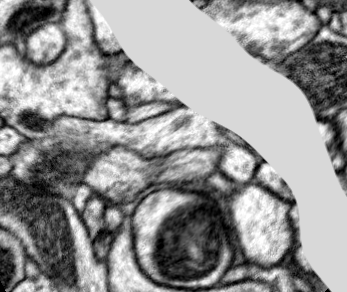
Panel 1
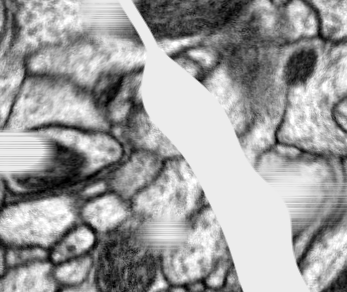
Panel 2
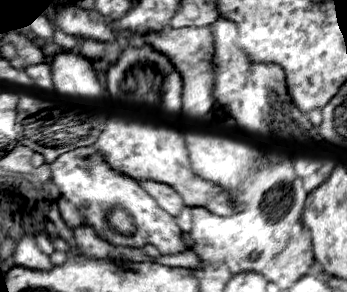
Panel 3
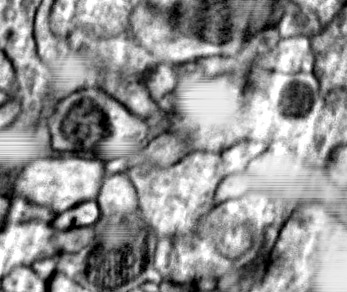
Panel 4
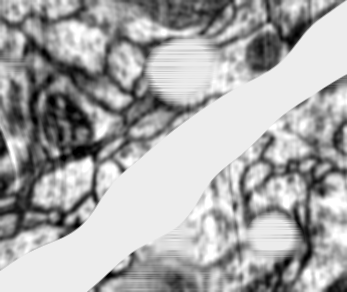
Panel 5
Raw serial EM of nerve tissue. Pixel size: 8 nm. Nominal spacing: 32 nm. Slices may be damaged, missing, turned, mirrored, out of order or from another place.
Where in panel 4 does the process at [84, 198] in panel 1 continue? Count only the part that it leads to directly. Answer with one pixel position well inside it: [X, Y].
[213, 67]

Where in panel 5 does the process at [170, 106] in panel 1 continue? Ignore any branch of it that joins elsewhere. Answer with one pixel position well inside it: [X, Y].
[256, 175]

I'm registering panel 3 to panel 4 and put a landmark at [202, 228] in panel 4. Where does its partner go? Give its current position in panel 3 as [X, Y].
[114, 179]

